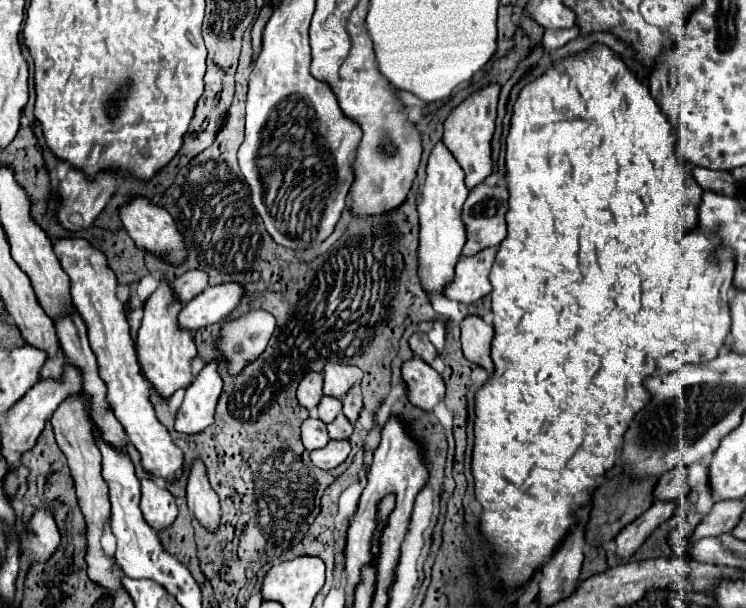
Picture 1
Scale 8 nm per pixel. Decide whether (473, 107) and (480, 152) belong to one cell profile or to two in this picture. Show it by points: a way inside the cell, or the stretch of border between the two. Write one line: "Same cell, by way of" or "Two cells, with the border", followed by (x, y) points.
Same cell, by way of (470, 147)

